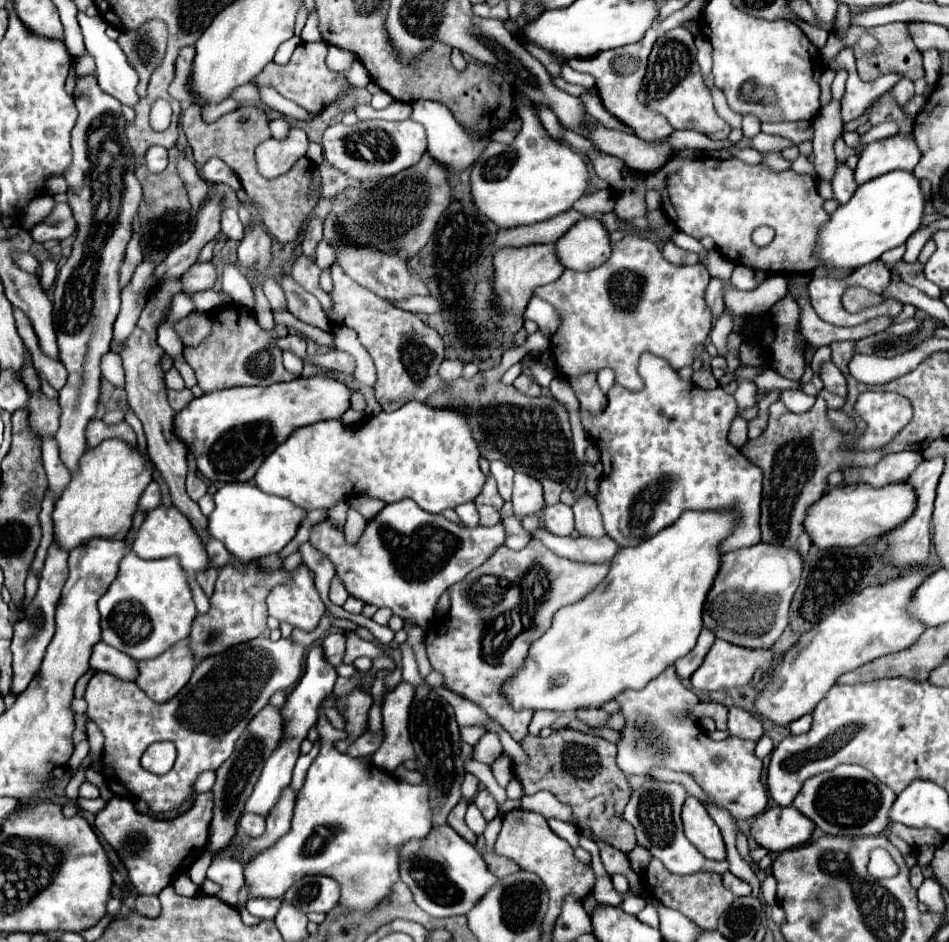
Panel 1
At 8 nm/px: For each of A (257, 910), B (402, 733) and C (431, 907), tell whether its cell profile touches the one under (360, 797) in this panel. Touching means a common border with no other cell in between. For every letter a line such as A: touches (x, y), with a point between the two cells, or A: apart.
A: touches (264, 897)
B: touches (380, 768)
C: touches (401, 846)

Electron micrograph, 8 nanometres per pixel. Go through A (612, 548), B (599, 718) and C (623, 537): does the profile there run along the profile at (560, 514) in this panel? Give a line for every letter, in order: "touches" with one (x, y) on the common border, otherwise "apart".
A: touches (553, 533)
B: apart
C: apart

